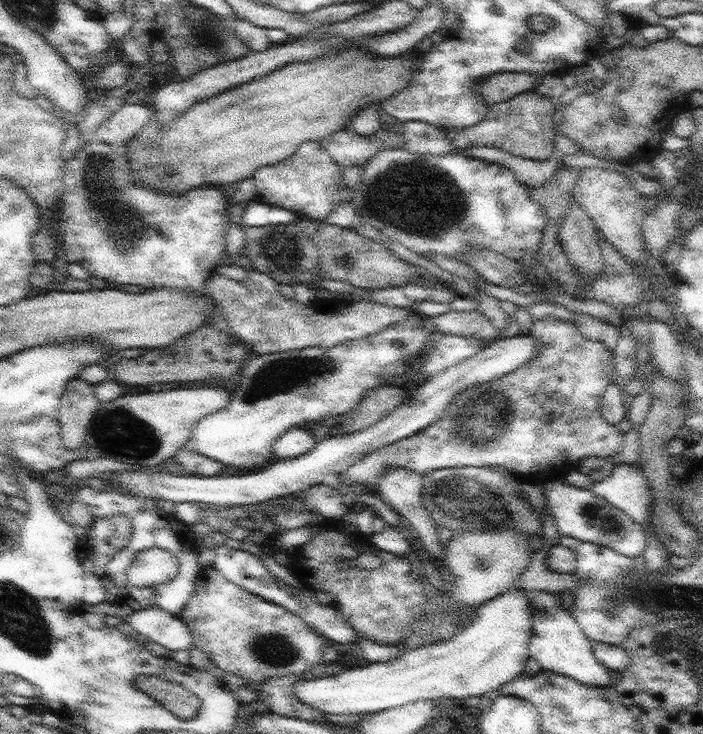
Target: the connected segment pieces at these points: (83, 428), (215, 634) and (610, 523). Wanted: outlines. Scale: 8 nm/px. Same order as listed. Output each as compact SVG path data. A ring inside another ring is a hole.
M79 378L68 382L61 397L58 416L67 450L76 452L87 444L90 423L101 404L92 384Z
M213 566L200 570L194 594L179 617L193 634L193 648L206 652L210 663L222 672L240 676L245 686L306 673L325 662L322 655L326 644L312 625L299 614L250 594Z
M563 478L549 480L542 485L548 511L562 536L570 536L583 543L590 542L610 547L621 555L632 558L644 552L647 534L641 524L616 506L606 502L602 497L597 497L591 488L573 486Z

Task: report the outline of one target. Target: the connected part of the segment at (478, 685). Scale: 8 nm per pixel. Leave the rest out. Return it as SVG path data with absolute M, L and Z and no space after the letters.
M511 590L496 599L488 600L477 607L477 618L468 627L462 627L456 636L446 642L431 643L416 650L406 650L390 662L372 663L366 668L352 668L340 674L316 677L295 684L295 698L310 708L328 714L372 714L381 710L393 709L420 700L440 700L442 697L466 699L469 696L482 697L489 690L514 680L524 673L526 661L530 659L529 642L533 633L531 598L537 591Z

